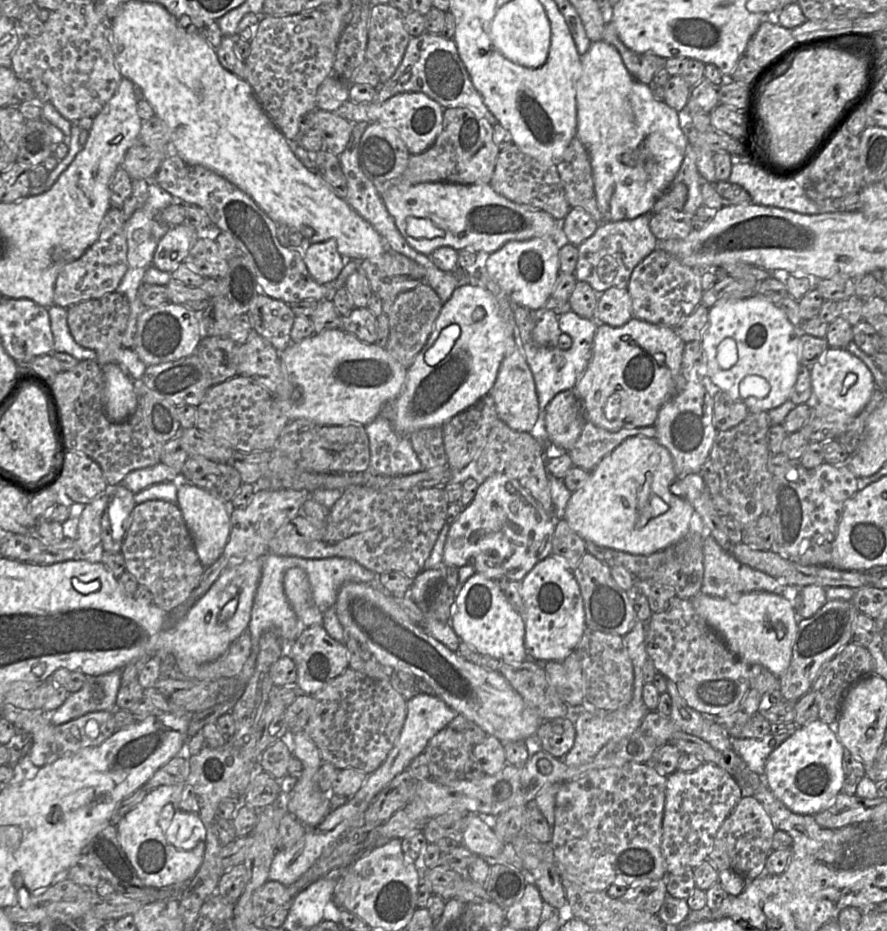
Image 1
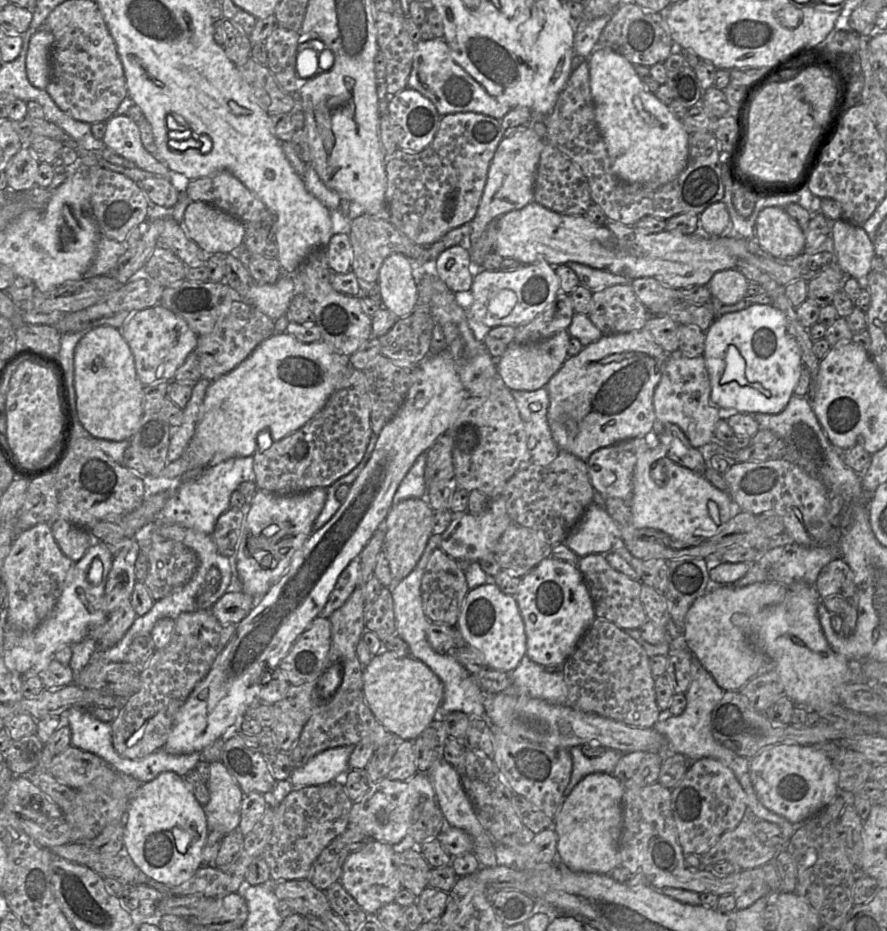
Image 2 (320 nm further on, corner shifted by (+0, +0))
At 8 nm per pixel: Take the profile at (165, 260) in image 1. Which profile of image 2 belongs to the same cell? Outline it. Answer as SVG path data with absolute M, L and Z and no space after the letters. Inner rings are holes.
M191 201L183 226L190 239L208 255L234 252L244 241L244 222L203 201Z

